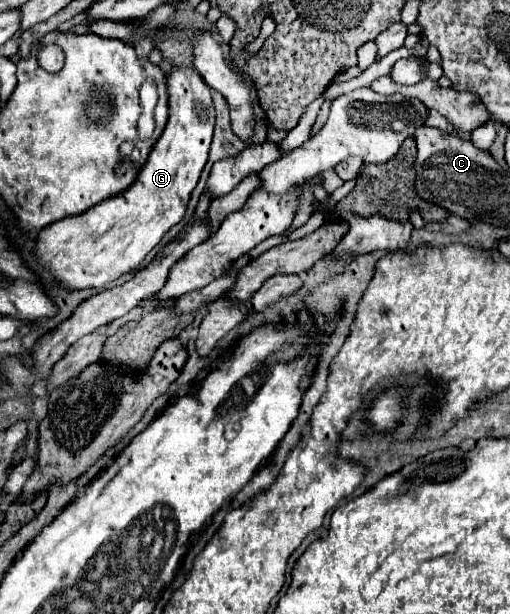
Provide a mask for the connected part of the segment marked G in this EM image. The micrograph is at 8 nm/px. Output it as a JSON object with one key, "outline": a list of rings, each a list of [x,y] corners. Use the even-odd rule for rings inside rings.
{"outline":[[[179,65],[171,67],[167,75],[167,93],[169,93],[169,119],[167,125],[153,145],[145,165],[137,173],[135,181],[119,195],[109,197],[101,201],[101,205],[95,205],[93,209],[77,215],[61,219],[49,227],[45,227],[39,233],[35,255],[39,261],[47,267],[49,273],[53,273],[59,281],[63,281],[69,289],[87,289],[87,287],[103,287],[121,275],[137,269],[141,261],[149,255],[149,251],[159,245],[163,235],[177,225],[187,209],[189,195],[195,189],[199,175],[207,163],[211,137],[213,137],[213,125],[215,125],[215,109],[211,103],[211,89],[205,85],[205,81],[199,77],[197,71],[191,67]]]}

